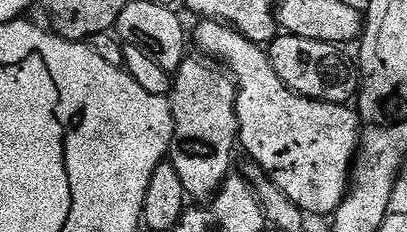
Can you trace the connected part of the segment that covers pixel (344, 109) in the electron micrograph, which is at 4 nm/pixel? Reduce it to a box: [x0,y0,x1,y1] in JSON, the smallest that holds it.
[192,20,360,215]

